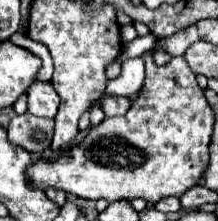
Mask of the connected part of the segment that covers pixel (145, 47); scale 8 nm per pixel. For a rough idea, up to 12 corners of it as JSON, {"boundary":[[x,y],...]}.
{"boundary":[[153,34],[139,36],[125,44],[119,62],[143,56],[153,48]]}

